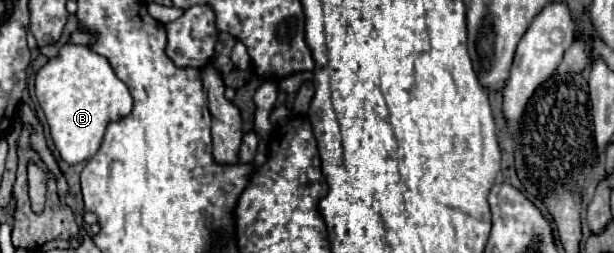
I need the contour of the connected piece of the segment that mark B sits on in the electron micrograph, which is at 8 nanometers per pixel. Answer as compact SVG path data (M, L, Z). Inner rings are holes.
M66 43L60 53L46 63L36 75L36 97L48 119L50 135L62 159L70 165L92 159L100 149L106 127L128 117L132 111L132 97L126 83L114 75L106 57L88 45Z

